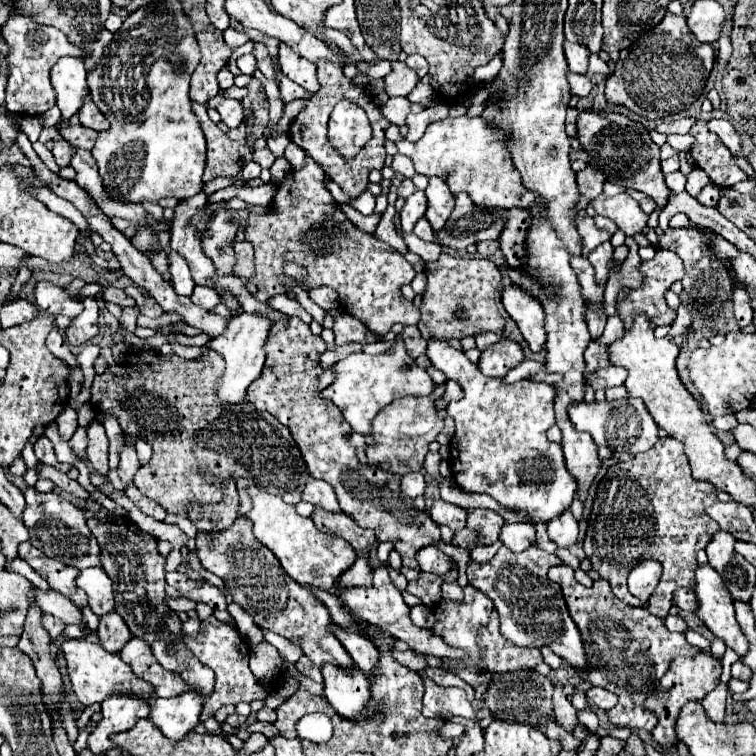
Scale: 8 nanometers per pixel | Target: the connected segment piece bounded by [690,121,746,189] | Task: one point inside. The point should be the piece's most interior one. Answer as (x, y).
(711, 155)

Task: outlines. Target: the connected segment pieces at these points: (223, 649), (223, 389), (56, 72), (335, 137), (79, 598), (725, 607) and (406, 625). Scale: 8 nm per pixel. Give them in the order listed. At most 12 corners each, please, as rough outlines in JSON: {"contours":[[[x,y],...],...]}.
{"contours":[[[216,617],[188,649],[216,673],[204,717],[266,697],[248,669],[248,645]],[[242,313],[210,341],[226,361],[220,403],[244,403],[272,323]],[[62,57],[50,69],[56,105],[64,119],[88,95],[86,67]],[[340,101],[328,141],[352,159],[370,139],[366,113]],[[28,541],[18,555],[48,585],[78,607],[88,595],[76,585],[78,569],[46,557]],[[710,565],[696,567],[696,615],[740,657],[748,641]],[[384,563],[372,587],[330,591],[362,621],[434,657],[464,653],[410,621]]]}

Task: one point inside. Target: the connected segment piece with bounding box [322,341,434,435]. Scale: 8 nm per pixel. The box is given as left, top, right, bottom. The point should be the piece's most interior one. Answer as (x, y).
(363, 384)

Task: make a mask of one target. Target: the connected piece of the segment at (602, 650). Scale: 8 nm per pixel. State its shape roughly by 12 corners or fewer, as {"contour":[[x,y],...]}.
{"contour":[[552,567],[586,645],[582,679],[618,695],[616,727],[642,707],[674,657],[696,653],[646,607]]}

